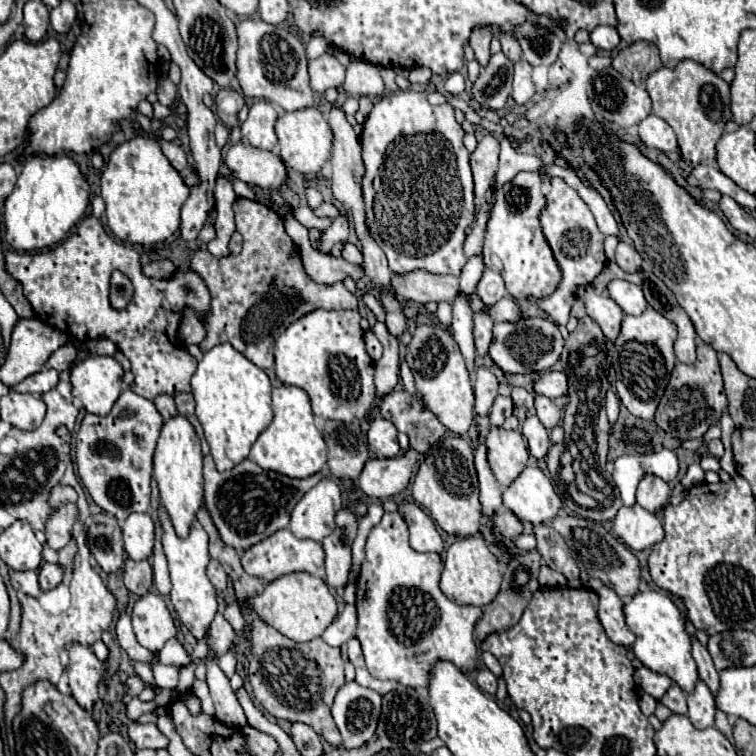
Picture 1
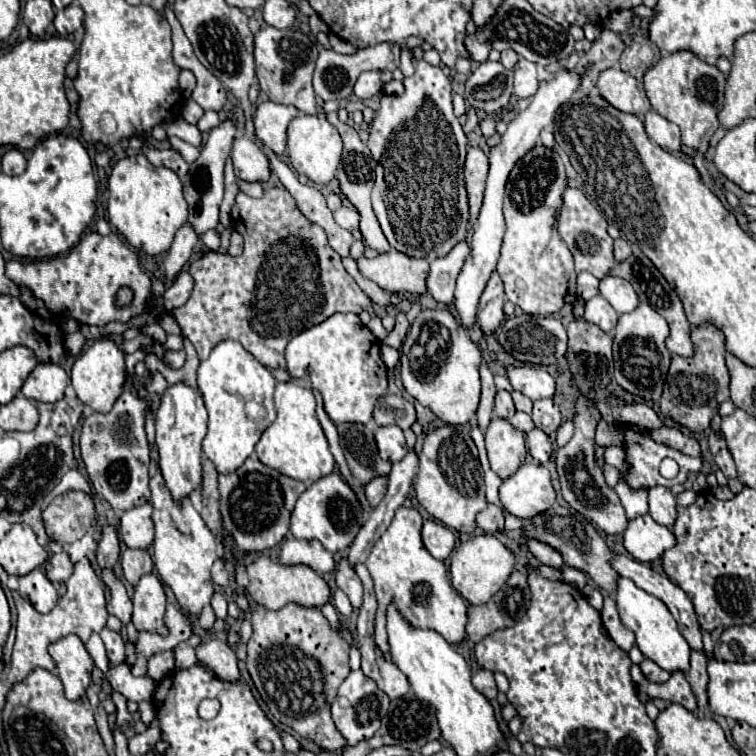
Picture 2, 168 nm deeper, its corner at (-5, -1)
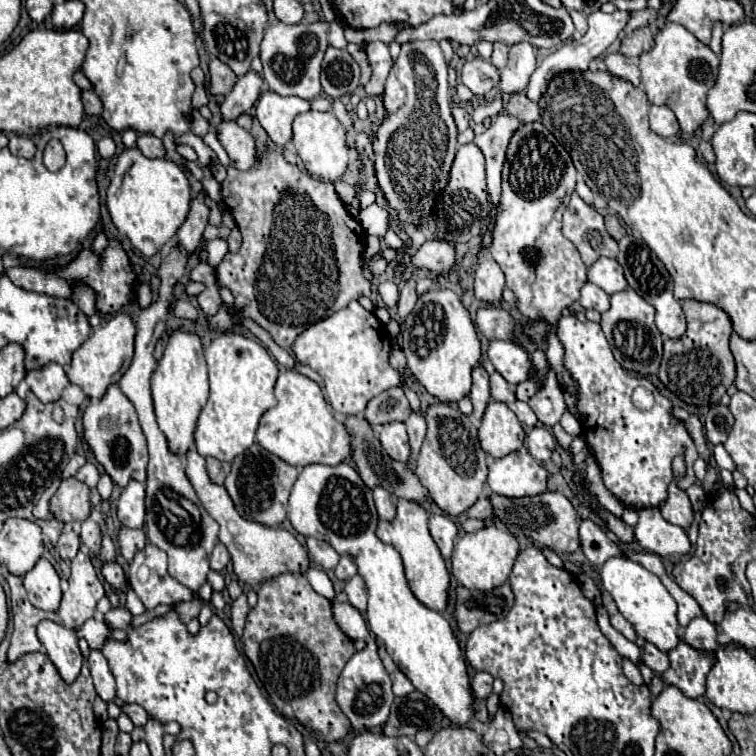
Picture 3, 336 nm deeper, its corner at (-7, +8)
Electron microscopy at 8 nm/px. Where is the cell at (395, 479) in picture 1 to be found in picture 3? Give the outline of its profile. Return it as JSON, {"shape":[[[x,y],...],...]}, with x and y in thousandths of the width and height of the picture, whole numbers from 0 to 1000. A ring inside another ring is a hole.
{"shape":[[[495,646],[495,664],[497,664],[503,688],[519,690],[524,685],[524,664],[526,664],[524,656],[519,656],[516,651],[508,651],[505,646]]]}

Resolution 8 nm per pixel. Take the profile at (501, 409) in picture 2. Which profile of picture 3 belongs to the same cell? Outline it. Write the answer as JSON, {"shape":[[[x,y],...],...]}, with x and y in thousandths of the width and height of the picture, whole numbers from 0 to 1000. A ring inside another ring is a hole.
{"shape":[[[653,492],[653,495],[648,497],[648,521],[651,521],[653,529],[667,532],[667,534],[680,532],[680,529],[683,529],[680,516],[683,516],[683,511],[680,511],[680,508],[672,508],[659,492]]]}

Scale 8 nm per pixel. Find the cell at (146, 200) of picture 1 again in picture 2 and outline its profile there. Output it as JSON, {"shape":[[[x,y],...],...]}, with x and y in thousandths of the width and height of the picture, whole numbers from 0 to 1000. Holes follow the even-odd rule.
{"shape":[[[190,202],[159,210],[143,234],[143,287],[175,327],[196,337],[222,332],[230,308],[249,290],[249,271],[235,231],[220,221],[201,221]]]}

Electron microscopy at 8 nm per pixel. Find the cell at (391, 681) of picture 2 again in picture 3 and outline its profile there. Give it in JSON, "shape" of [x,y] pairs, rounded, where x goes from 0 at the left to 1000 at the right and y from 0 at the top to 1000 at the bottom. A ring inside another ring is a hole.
{"shape":[[[503,857],[503,870],[505,870],[508,884],[513,886],[513,892],[516,892],[516,897],[519,897],[521,918],[524,918],[524,921],[540,921],[542,915],[548,915],[545,902],[542,902],[542,899],[529,889],[529,884],[519,876],[519,870],[511,865],[511,860],[508,860],[508,857]]]}

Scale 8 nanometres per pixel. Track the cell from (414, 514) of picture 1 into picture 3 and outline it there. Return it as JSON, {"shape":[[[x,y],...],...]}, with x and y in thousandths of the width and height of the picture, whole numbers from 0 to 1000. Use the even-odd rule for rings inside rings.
{"shape":[[[569,680],[569,706],[571,706],[577,722],[582,725],[585,735],[593,741],[598,733],[598,725],[601,725],[601,712],[606,706],[603,693],[593,683]]]}

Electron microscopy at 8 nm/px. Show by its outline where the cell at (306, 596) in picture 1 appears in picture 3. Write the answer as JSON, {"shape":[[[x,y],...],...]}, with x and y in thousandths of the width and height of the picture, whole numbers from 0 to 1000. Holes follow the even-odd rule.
{"shape":[[[251,593],[246,598],[246,630],[251,635],[251,640],[257,643],[267,669],[272,672],[272,677],[291,693],[291,717],[302,725],[304,735],[307,735],[307,749],[312,762],[328,772],[328,775],[339,775],[370,757],[402,757],[410,743],[407,743],[407,730],[405,725],[378,701],[370,696],[349,696],[341,690],[331,690],[325,685],[320,685],[304,659],[304,653],[299,651],[296,643],[283,640],[272,624],[272,614],[270,606]]]}

